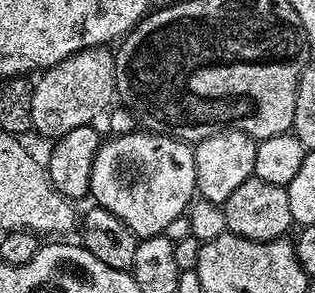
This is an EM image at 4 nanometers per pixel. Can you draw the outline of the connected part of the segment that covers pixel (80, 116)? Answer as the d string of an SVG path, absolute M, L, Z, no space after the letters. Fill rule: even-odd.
M107 48L82 50L42 71L33 85L31 125L34 133L44 134L48 140L60 138L65 132L73 132L73 128L92 125L96 121L94 118L112 105L116 97L115 55Z

